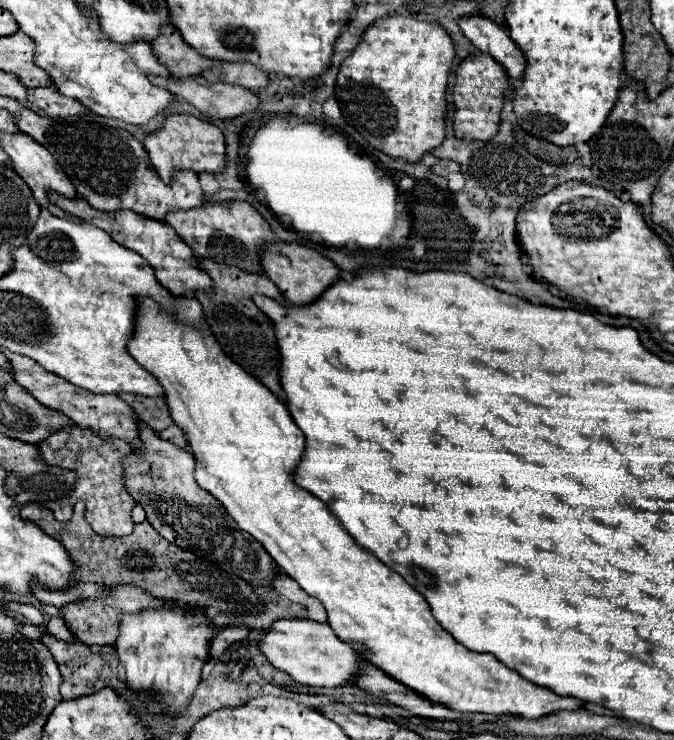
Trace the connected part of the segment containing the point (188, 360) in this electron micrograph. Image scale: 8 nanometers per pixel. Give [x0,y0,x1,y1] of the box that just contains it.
[129,300,583,718]

